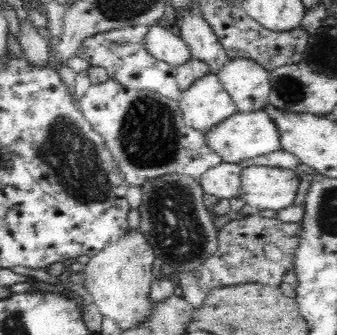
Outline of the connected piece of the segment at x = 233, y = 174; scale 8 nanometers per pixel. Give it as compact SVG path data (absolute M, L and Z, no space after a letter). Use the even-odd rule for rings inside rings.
M222 162L207 169L201 175L200 184L205 193L218 199L230 199L239 196L242 166L237 163Z

